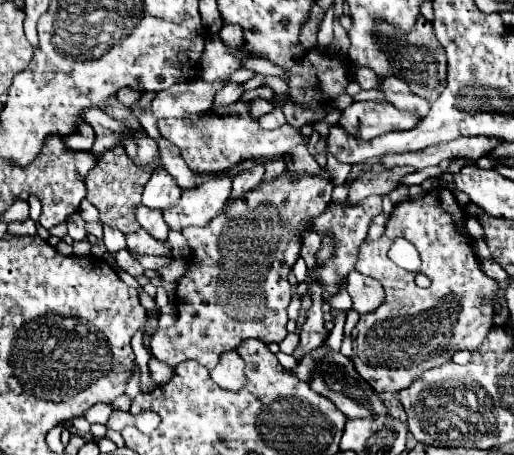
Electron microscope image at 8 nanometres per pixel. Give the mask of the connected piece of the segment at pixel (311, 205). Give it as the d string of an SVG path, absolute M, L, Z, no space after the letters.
M284 172L276 182L268 186L258 186L244 198L236 200L232 206L224 206L222 214L214 218L204 228L186 228L182 234L188 238L192 248L192 258L188 262L188 274L184 274L176 286L176 308L178 320L170 330L156 330L152 338L152 354L170 368L180 362L196 360L208 370L216 368L220 356L228 350L240 346L244 338L260 338L266 344L282 342L286 336L286 306L292 298L292 286L288 284L288 274L294 262L300 258L302 240L308 234L302 230L310 218L318 218L322 210L330 204L332 184L326 174L292 174Z

